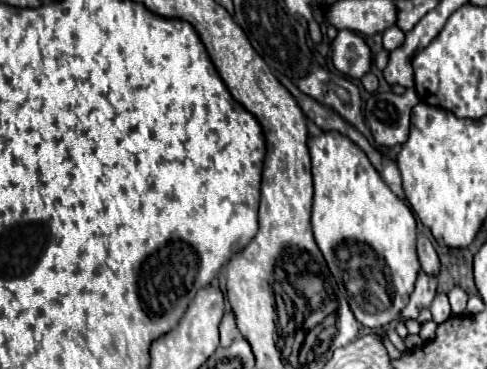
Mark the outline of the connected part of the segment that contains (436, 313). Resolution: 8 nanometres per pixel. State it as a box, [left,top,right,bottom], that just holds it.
[429,293,451,323]

